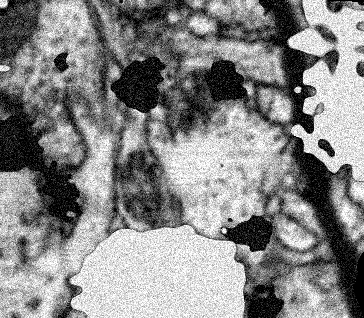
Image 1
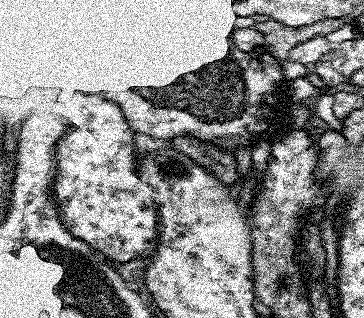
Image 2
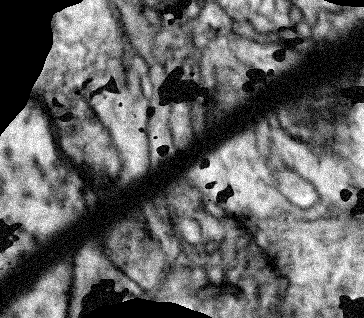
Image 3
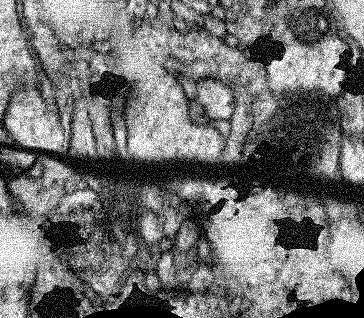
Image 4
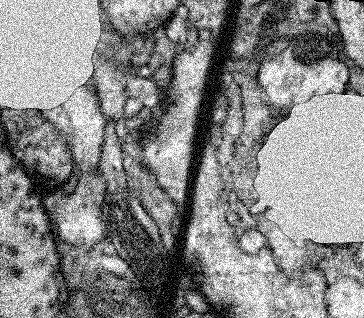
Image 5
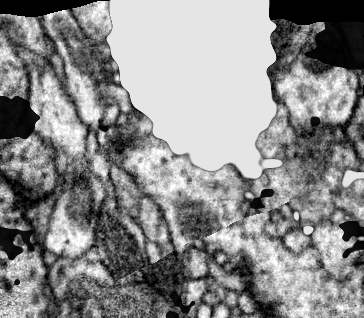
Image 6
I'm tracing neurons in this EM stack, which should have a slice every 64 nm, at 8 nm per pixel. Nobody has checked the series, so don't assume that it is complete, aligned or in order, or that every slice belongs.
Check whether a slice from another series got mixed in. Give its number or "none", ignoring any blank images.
2

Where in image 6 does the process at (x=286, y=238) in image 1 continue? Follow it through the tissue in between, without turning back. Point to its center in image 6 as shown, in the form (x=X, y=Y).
(x=297, y=241)

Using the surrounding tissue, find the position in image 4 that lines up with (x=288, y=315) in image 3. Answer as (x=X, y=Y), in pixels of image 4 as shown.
(x=236, y=317)

